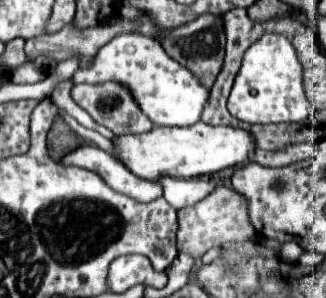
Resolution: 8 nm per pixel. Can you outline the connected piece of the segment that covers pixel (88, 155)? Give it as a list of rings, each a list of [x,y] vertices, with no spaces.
[[[83,143],[81,147],[67,153],[59,163],[95,171],[115,191],[119,191],[123,195],[129,195],[129,197],[133,197],[137,201],[143,201],[143,203],[153,201],[163,193],[159,183],[153,183],[153,181],[147,181],[147,179],[141,179],[141,177],[133,175],[119,159],[113,159],[111,155],[107,155],[105,151],[101,151],[93,143]]]

